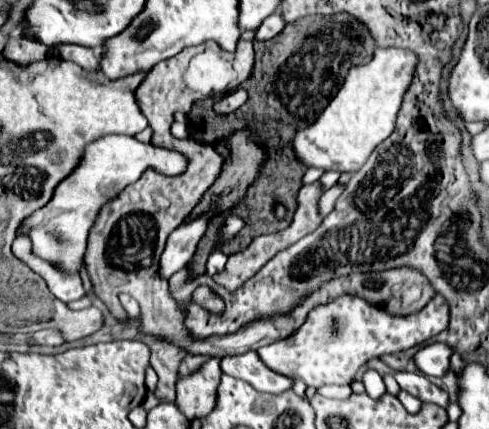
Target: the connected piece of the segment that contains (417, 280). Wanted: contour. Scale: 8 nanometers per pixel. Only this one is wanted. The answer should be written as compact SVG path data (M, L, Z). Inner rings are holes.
M400 267L400 269L388 269L384 273L352 273L350 277L334 277L332 281L326 281L326 285L320 285L308 297L304 297L304 301L300 301L300 305L296 305L296 309L292 309L292 313L270 317L270 321L276 325L276 329L280 333L280 339L284 339L284 337L292 335L304 323L304 319L306 319L306 315L310 313L312 307L328 303L332 297L344 295L344 293L352 293L352 295L358 295L358 297L366 299L372 305L380 305L386 311L390 311L392 315L416 313L424 305L427 305L435 295L435 291L429 281L416 269ZM404 301L408 301L408 305L404 305Z

